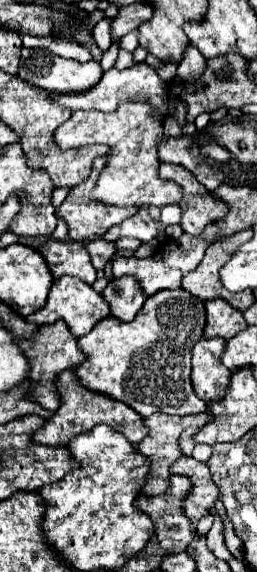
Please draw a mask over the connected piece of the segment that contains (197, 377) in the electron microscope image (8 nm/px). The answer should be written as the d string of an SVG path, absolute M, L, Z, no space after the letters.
M200 339L192 351L192 385L194 393L210 403L226 395L230 383L230 369L220 363L224 351L222 339Z

